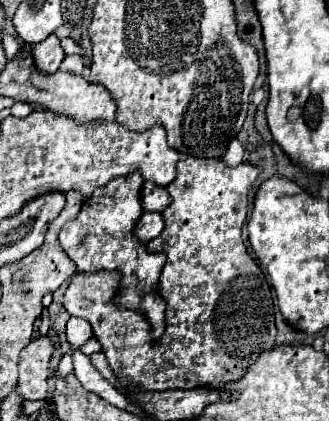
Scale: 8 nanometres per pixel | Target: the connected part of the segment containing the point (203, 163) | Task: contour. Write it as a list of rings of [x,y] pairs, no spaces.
[[[185,157],[177,161],[177,175],[165,187],[171,197],[171,205],[161,213],[165,217],[165,229],[159,237],[145,243],[147,251],[165,253],[167,257],[157,283],[157,295],[167,303],[165,331],[159,339],[153,339],[153,329],[141,311],[125,309],[115,301],[121,291],[121,273],[101,269],[95,273],[75,273],[71,277],[63,305],[71,315],[91,323],[93,333],[123,387],[137,393],[193,387],[215,389],[231,381],[239,381],[263,351],[271,351],[275,347],[277,331],[273,321],[271,289],[259,265],[249,257],[241,241],[241,227],[247,215],[247,195],[257,175],[259,167],[249,163],[227,167],[219,159]]]

